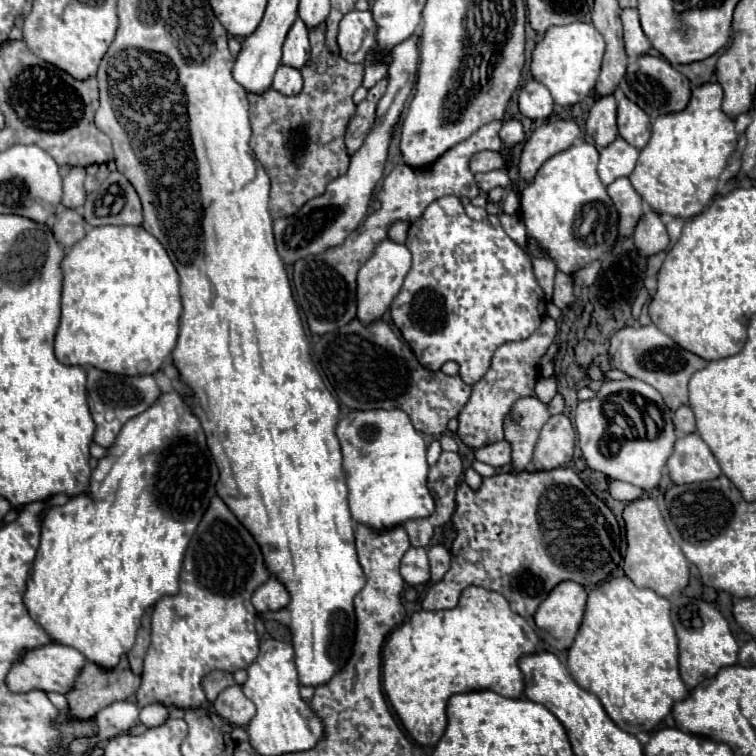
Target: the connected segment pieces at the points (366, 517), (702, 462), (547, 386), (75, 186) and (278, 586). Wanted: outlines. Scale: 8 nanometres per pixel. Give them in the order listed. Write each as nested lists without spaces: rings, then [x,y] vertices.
[[[402,409],[350,411],[344,419],[340,419],[336,435],[342,445],[346,483],[350,491],[348,499],[354,521],[368,525],[372,529],[390,529],[392,525],[404,525],[404,521],[422,519],[432,513],[434,499],[426,487],[426,475],[428,475],[426,443]]]
[[[698,433],[684,435],[676,441],[672,457],[668,457],[666,461],[666,467],[672,483],[676,485],[716,479],[722,473],[712,451]]]
[[[546,377],[546,379],[538,379],[536,383],[536,389],[534,389],[534,395],[540,397],[544,403],[550,403],[552,397],[558,393],[558,385],[556,385],[556,377]]]
[[[82,167],[70,169],[70,173],[64,177],[64,195],[62,195],[62,203],[70,209],[80,209],[86,201],[86,191],[84,191],[84,177],[86,171]]]
[[[270,577],[252,595],[252,605],[256,607],[258,613],[278,611],[278,609],[286,607],[288,603],[290,603],[290,595],[288,595],[286,587],[276,577]]]

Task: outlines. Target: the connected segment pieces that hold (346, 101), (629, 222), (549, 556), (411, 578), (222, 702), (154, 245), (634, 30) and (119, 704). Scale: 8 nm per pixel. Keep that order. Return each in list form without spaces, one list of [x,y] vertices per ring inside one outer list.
[[[326,23],[310,29],[310,59],[300,69],[304,77],[304,87],[298,95],[284,97],[274,89],[264,95],[248,95],[250,101],[250,125],[252,125],[252,141],[250,147],[256,153],[256,159],[262,163],[264,171],[272,181],[270,189],[270,213],[274,219],[290,217],[298,213],[306,201],[312,197],[320,197],[324,193],[328,181],[344,175],[350,165],[350,155],[344,145],[344,131],[350,117],[356,113],[356,105],[352,103],[354,91],[362,85],[362,65],[348,63],[340,55],[330,53],[326,47]]]
[[[628,177],[612,181],[612,185],[608,185],[608,195],[620,213],[620,235],[628,237],[642,217],[642,197],[636,193]]]
[[[558,467],[550,471],[526,469],[520,473],[500,471],[492,477],[486,477],[478,491],[470,489],[466,483],[460,483],[456,489],[452,527],[456,531],[456,539],[450,545],[450,571],[442,581],[428,589],[422,601],[422,607],[430,611],[456,607],[460,593],[466,587],[476,585],[504,595],[514,613],[530,619],[558,583],[576,581],[586,589],[592,589],[620,563],[620,527],[612,511],[580,481],[580,477],[570,467]]]
[[[410,547],[406,551],[406,555],[402,557],[400,575],[412,587],[428,583],[430,581],[430,567],[428,567],[426,549],[422,549],[422,547]]]
[[[232,685],[228,689],[224,689],[216,701],[214,701],[214,709],[220,717],[224,717],[228,723],[232,725],[240,725],[246,727],[250,723],[250,719],[256,713],[254,703],[242,693],[240,685]]]
[[[104,225],[108,229],[102,229],[102,227],[94,227],[86,233],[84,239],[80,239],[64,257],[62,261],[62,303],[60,303],[60,309],[62,309],[62,315],[60,315],[60,325],[58,325],[58,331],[56,331],[56,343],[54,343],[54,353],[56,353],[56,359],[64,365],[92,365],[96,369],[102,369],[102,371],[108,371],[108,373],[116,373],[116,375],[154,375],[166,361],[166,357],[170,357],[174,345],[176,345],[176,339],[178,339],[178,319],[180,319],[180,313],[182,313],[182,301],[180,301],[180,279],[178,279],[178,273],[166,253],[166,249],[162,247],[162,243],[150,235],[146,229],[142,227],[132,227],[132,225]]]
[[[622,9],[620,19],[622,19],[622,25],[624,25],[624,43],[626,43],[628,57],[644,55],[650,49],[650,41],[640,27],[638,11],[636,9]]]
[[[116,701],[96,713],[96,725],[98,725],[98,739],[108,741],[124,731],[128,731],[140,715],[140,707],[132,701]]]

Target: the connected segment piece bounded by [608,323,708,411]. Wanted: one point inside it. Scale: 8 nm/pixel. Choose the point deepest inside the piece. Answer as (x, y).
(646, 353)

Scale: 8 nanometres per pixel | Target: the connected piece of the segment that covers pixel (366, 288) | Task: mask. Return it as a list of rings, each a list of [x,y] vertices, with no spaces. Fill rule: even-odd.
[[[384,239],[376,249],[374,255],[362,265],[362,269],[358,271],[358,321],[364,321],[364,325],[370,325],[372,321],[378,321],[384,311],[390,307],[392,299],[398,295],[402,281],[406,277],[406,273],[410,271],[410,251],[406,245],[394,243],[390,239]]]

